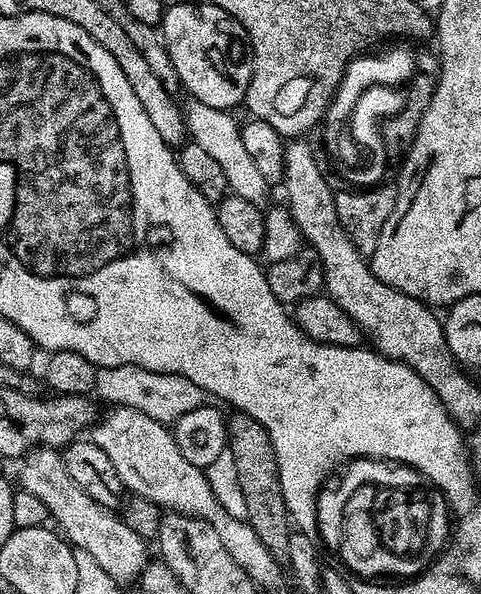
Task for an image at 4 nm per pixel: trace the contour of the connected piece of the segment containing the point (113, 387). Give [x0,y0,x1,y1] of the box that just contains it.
[94,365,206,425]

